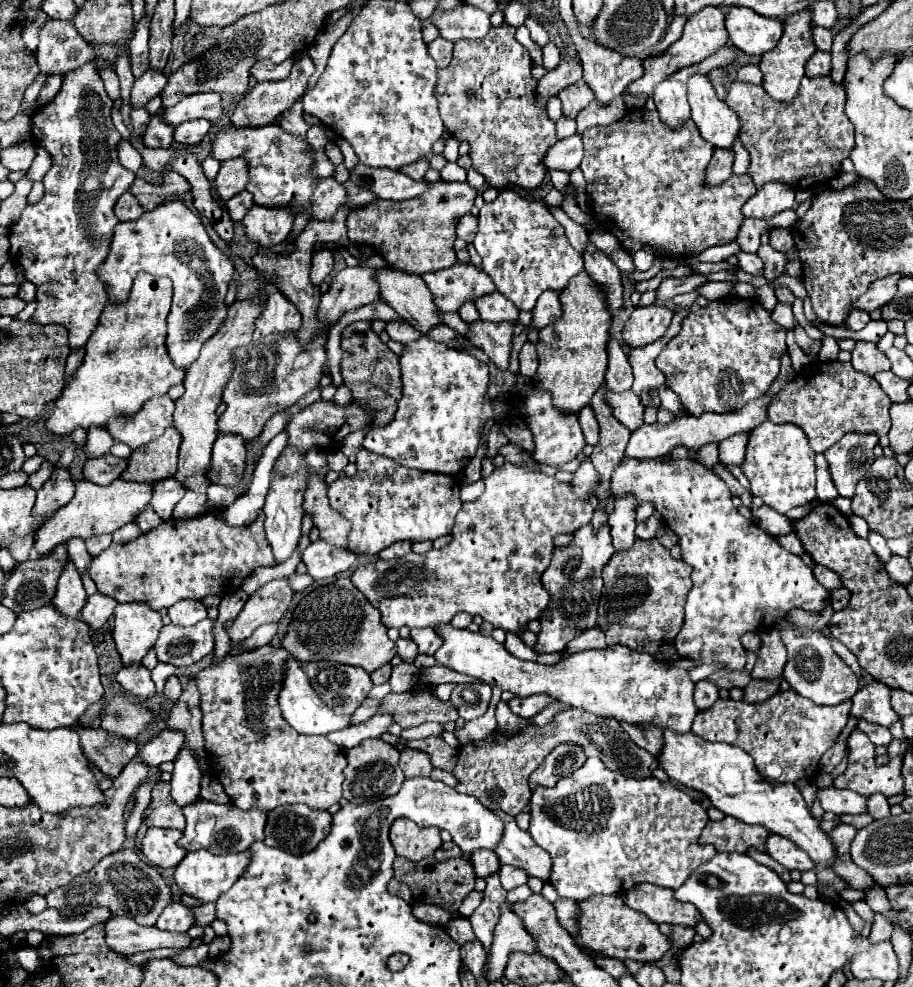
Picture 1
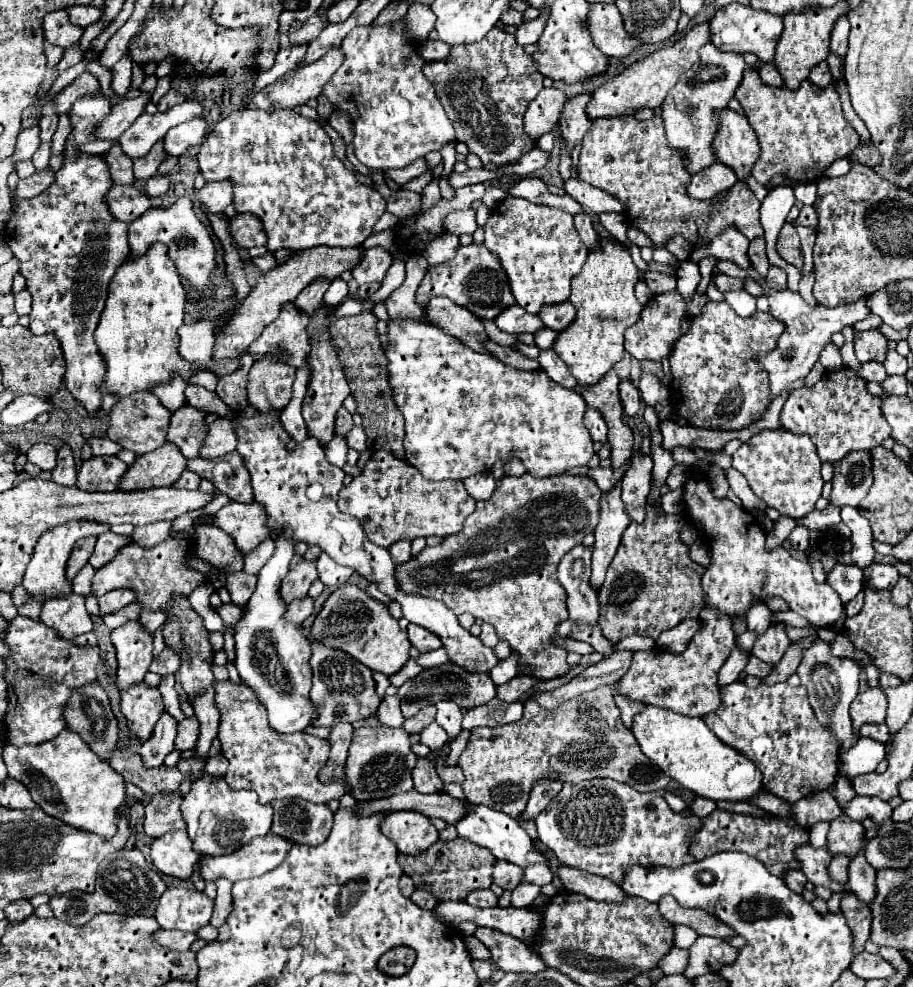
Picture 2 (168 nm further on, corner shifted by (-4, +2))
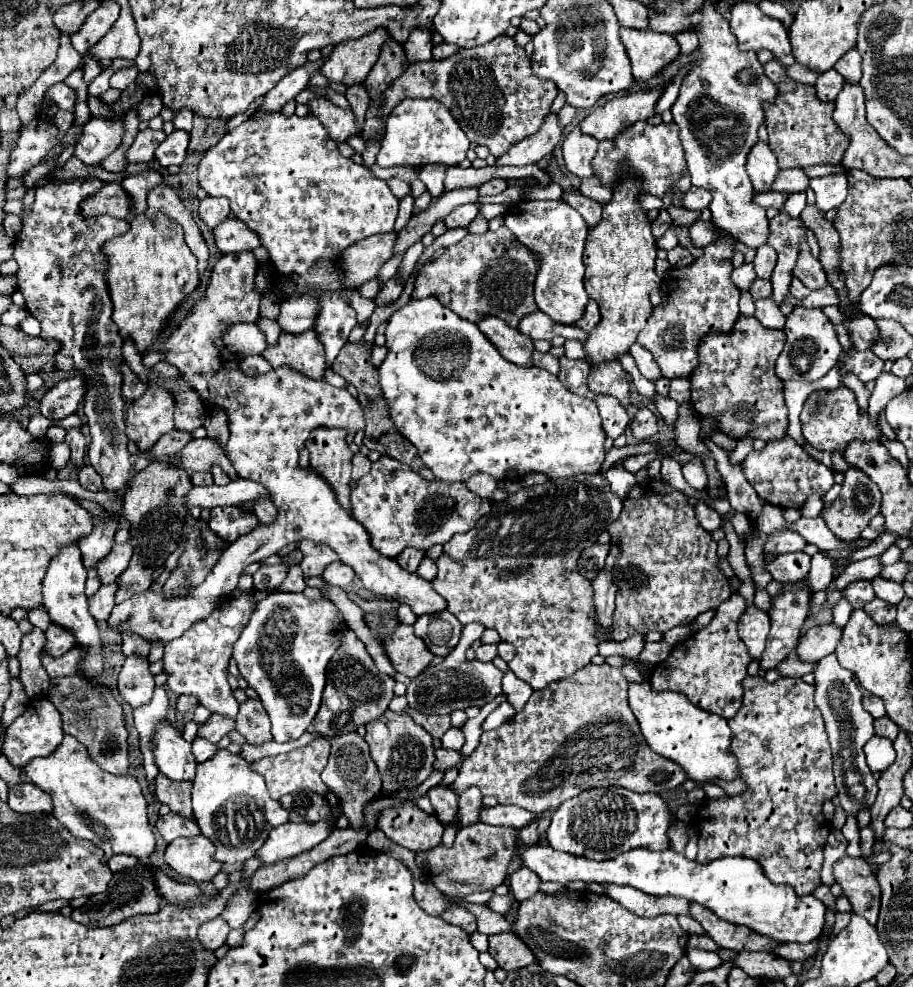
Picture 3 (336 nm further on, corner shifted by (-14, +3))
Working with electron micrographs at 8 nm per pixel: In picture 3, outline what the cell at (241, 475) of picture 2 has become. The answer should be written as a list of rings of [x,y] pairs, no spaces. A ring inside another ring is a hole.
[[[256,499],[256,503],[254,503],[254,515],[258,517],[258,521],[262,525],[268,525],[270,521],[274,521],[276,511],[278,509],[274,503],[270,503],[270,499]]]

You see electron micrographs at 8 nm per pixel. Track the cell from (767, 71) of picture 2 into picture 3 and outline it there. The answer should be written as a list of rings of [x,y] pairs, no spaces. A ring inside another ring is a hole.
[[[794,63],[794,65],[790,65],[790,67],[788,67],[788,77],[792,77],[792,79],[794,79],[794,81],[798,81],[798,83],[814,85],[814,83],[816,83],[816,79],[820,77],[820,73],[814,73],[814,69],[806,69],[804,65]]]

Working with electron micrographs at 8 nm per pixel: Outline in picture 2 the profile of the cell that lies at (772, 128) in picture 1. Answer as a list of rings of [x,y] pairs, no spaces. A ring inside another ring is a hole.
[[[746,68],[744,78],[742,78],[742,82],[740,82],[734,96],[740,102],[740,106],[744,108],[746,118],[748,118],[748,122],[750,122],[750,126],[756,132],[758,142],[760,142],[760,158],[758,158],[756,166],[752,168],[752,176],[764,188],[768,188],[772,178],[776,178],[776,176],[782,176],[782,178],[786,178],[790,182],[796,182],[796,184],[800,184],[800,182],[818,182],[832,162],[848,156],[860,144],[858,132],[846,122],[846,118],[842,114],[838,92],[834,90],[832,84],[826,86],[826,88],[820,88],[820,86],[812,84],[810,80],[804,80],[798,90],[790,92],[788,88],[766,86],[758,78],[756,68]]]

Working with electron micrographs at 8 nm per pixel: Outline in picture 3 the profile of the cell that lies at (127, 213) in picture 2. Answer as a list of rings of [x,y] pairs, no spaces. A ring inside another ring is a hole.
[[[106,183],[94,197],[86,197],[80,205],[84,217],[94,215],[110,215],[118,219],[128,219],[130,215],[130,197],[126,197],[126,191],[120,183]]]

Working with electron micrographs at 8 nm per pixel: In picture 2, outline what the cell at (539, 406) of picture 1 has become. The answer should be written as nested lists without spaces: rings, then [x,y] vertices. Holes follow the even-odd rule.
[[[390,320],[388,326],[388,374],[394,402],[406,420],[406,460],[428,480],[464,480],[478,472],[488,472],[496,458],[520,458],[536,478],[560,474],[574,466],[584,466],[592,456],[592,438],[582,422],[586,402],[576,390],[556,384],[544,370],[520,372],[490,354],[480,354],[458,342],[444,330],[420,320]]]

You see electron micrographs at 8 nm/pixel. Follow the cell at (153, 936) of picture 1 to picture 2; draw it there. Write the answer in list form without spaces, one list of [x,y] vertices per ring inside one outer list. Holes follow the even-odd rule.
[[[156,930],[152,934],[152,940],[164,948],[170,950],[178,950],[178,952],[186,952],[190,948],[190,944],[196,940],[196,934],[188,934],[188,932],[180,932],[180,930]]]

